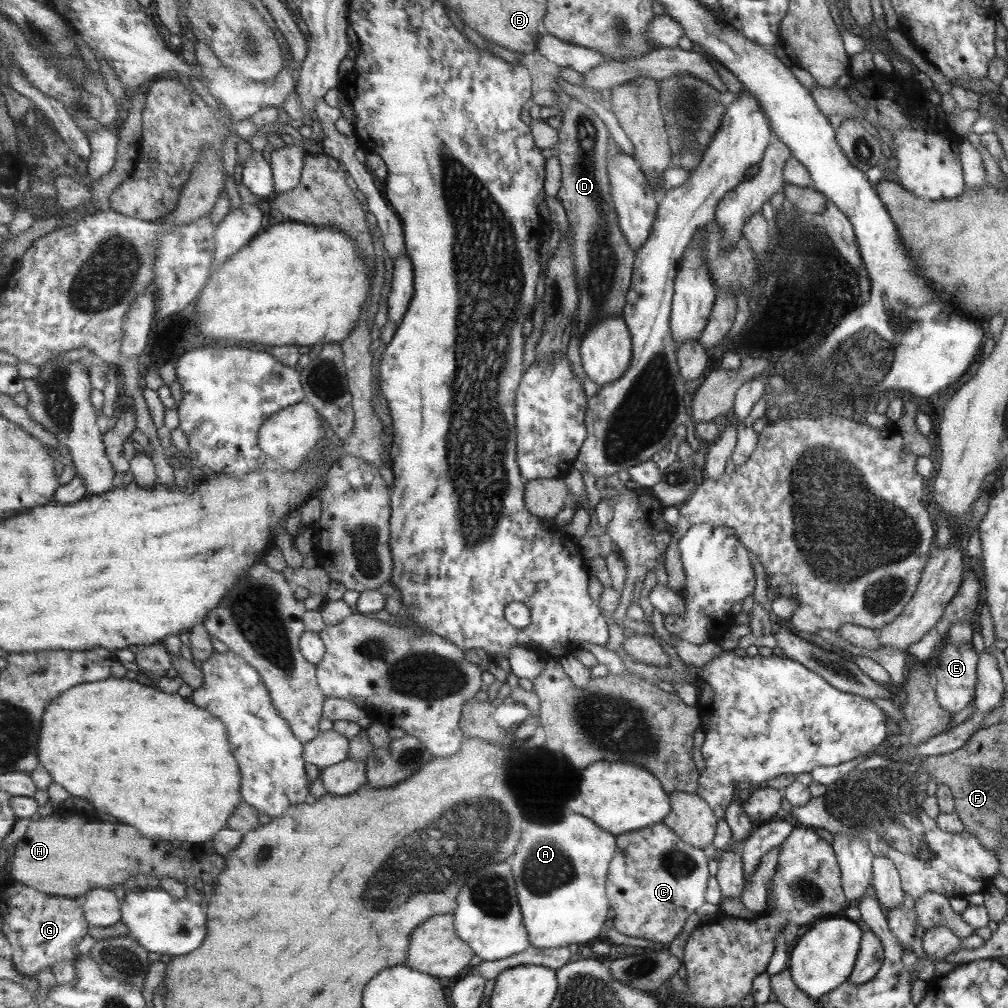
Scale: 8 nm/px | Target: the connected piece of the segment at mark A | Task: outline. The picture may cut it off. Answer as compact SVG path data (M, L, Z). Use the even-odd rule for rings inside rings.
M565 816L553 824L523 826L523 840L507 860L514 873L518 906L533 948L568 947L595 938L607 916L607 864L617 850L617 840L597 828L589 818Z

